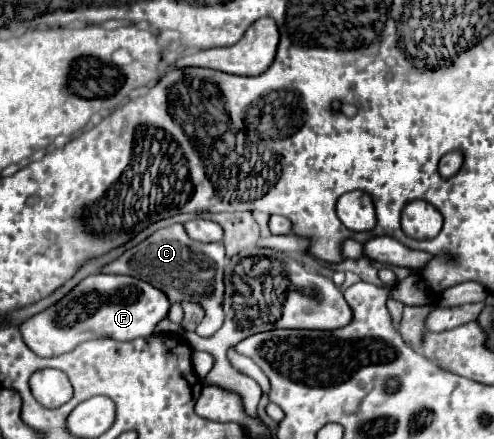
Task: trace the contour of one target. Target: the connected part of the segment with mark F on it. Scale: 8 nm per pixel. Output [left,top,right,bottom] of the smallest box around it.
[20,274,170,358]

